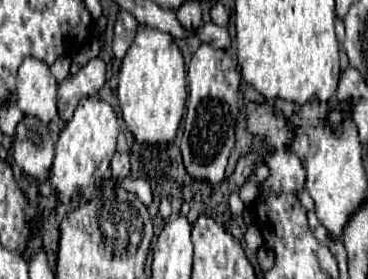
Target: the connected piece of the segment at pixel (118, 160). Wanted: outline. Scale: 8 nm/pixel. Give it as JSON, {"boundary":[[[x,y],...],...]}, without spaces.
{"boundary":[[[116,152],[110,164],[110,174],[114,178],[126,178],[130,174],[130,158],[126,152]]]}

